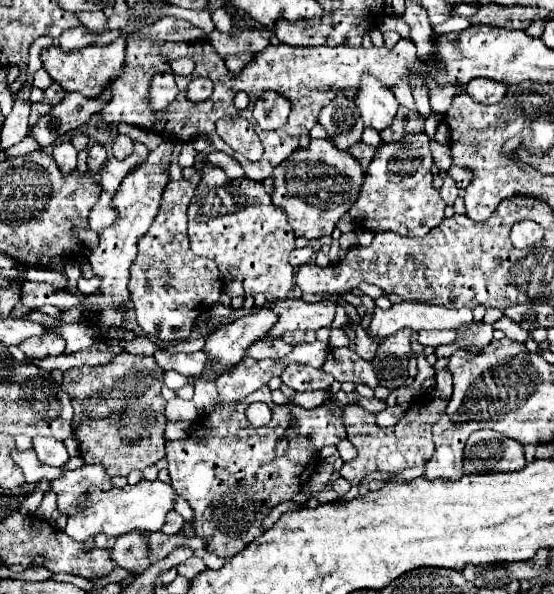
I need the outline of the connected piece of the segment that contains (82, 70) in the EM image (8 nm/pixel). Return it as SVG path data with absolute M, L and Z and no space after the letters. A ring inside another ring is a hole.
M119 37L109 45L89 45L79 51L63 51L61 47L47 47L41 51L43 69L51 75L51 79L61 85L65 91L77 91L87 97L97 97L111 81L115 81L123 69L125 59L125 39Z

